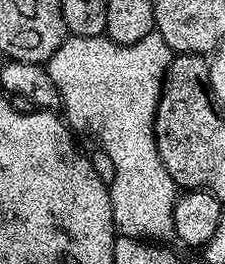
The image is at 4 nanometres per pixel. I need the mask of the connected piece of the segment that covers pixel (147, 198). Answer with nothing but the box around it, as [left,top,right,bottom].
[47,33,179,241]

